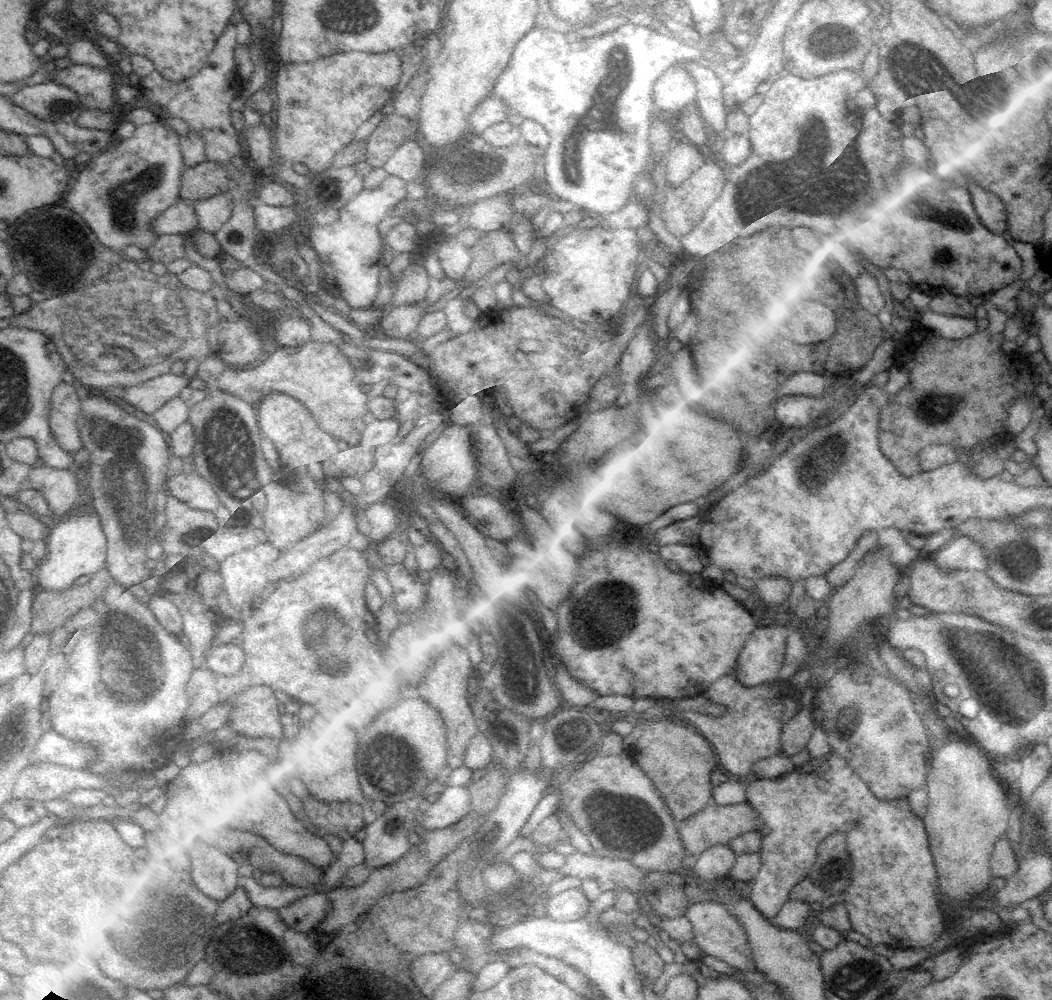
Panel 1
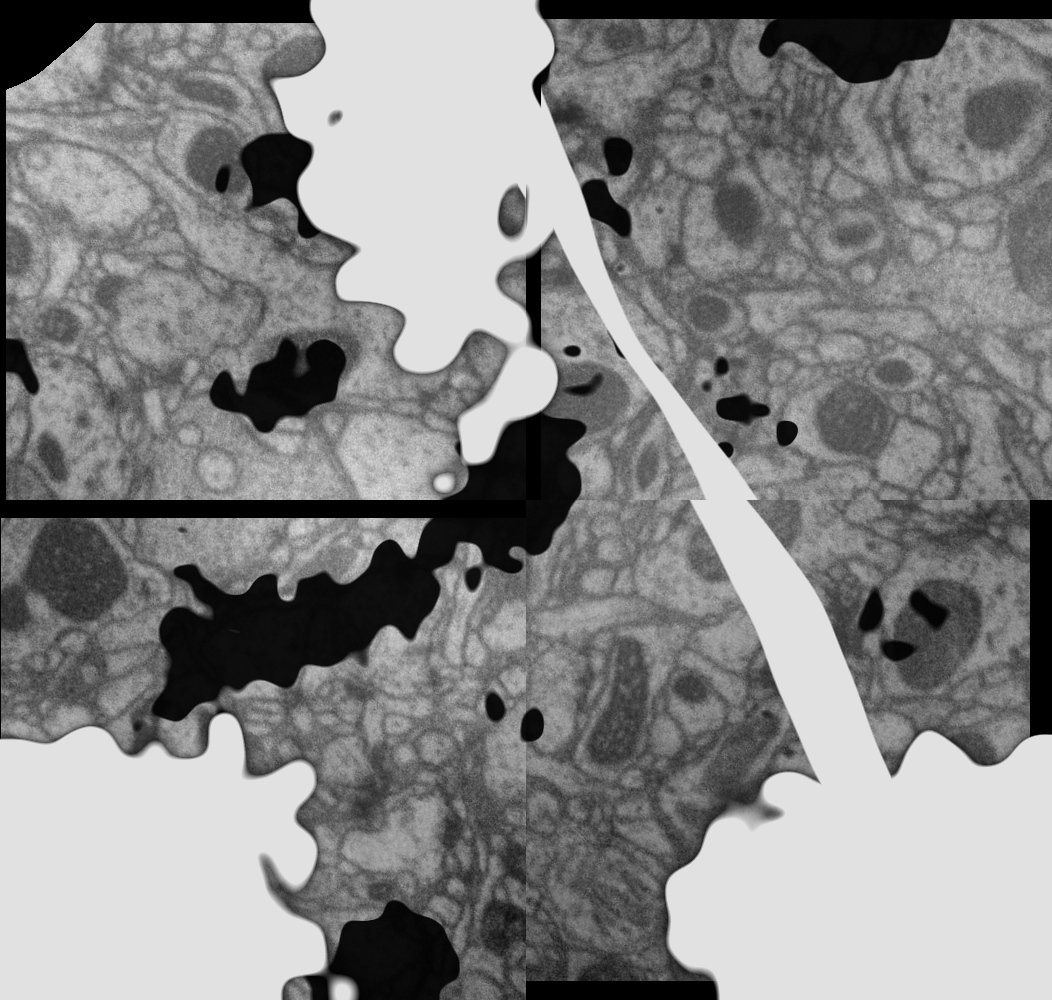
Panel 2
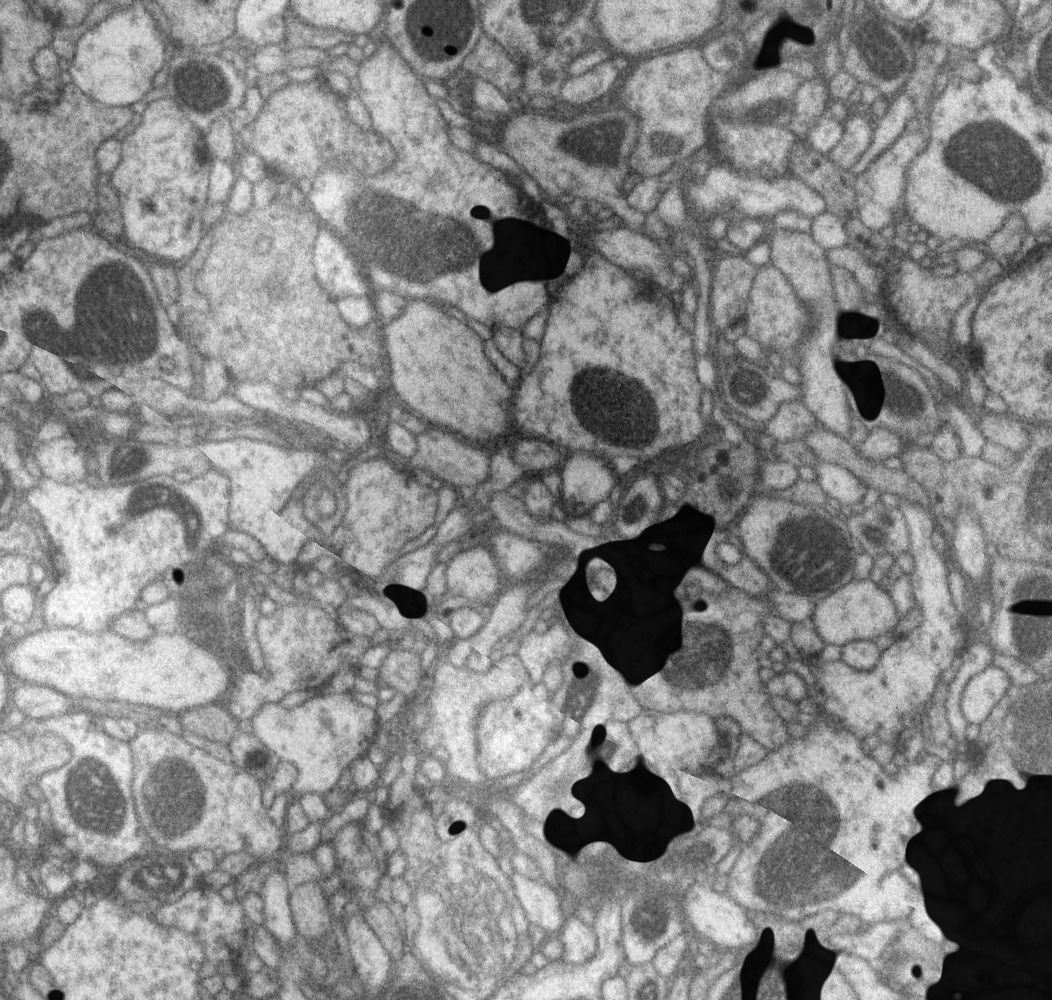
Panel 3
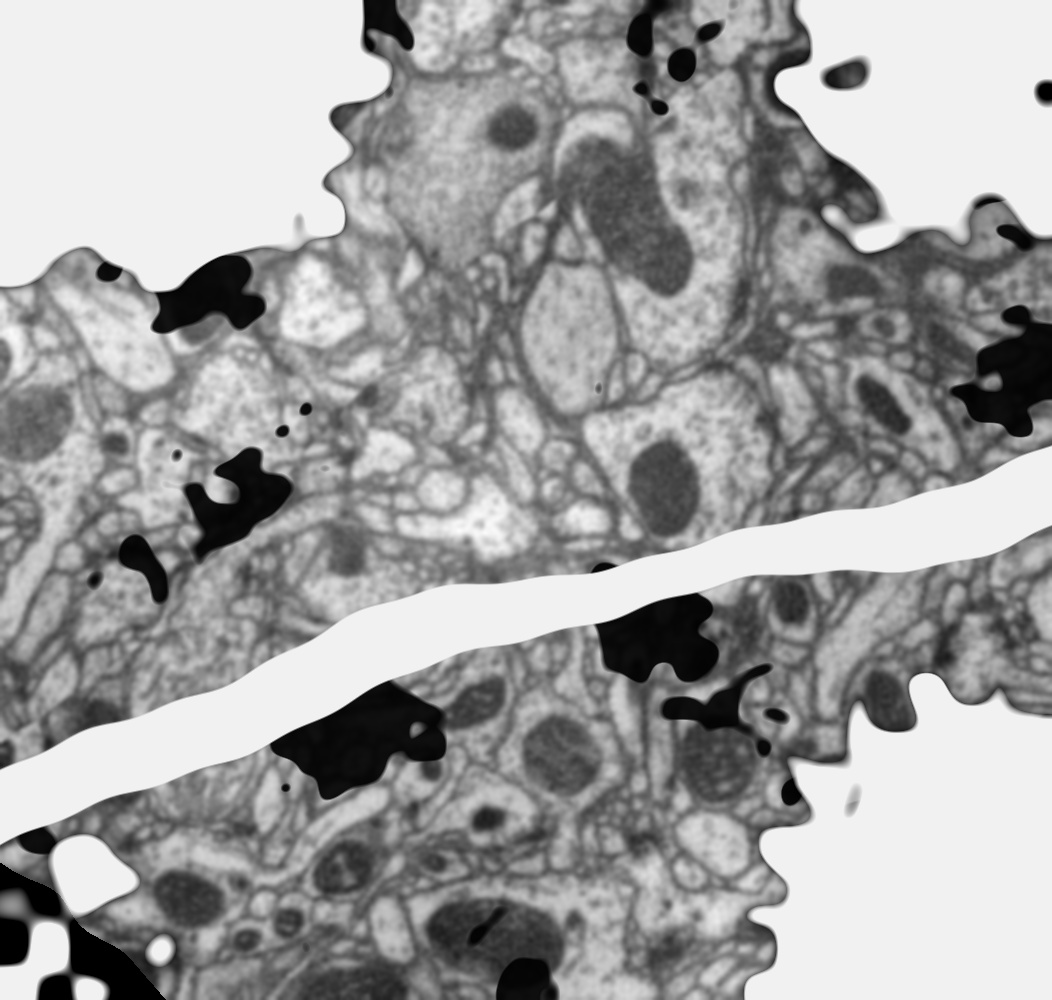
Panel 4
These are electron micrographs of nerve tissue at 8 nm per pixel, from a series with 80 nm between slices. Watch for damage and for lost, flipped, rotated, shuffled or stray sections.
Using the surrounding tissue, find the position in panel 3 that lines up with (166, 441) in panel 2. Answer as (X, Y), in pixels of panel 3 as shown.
(242, 237)

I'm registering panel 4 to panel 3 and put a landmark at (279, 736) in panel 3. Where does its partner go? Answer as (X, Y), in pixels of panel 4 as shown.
(155, 455)

